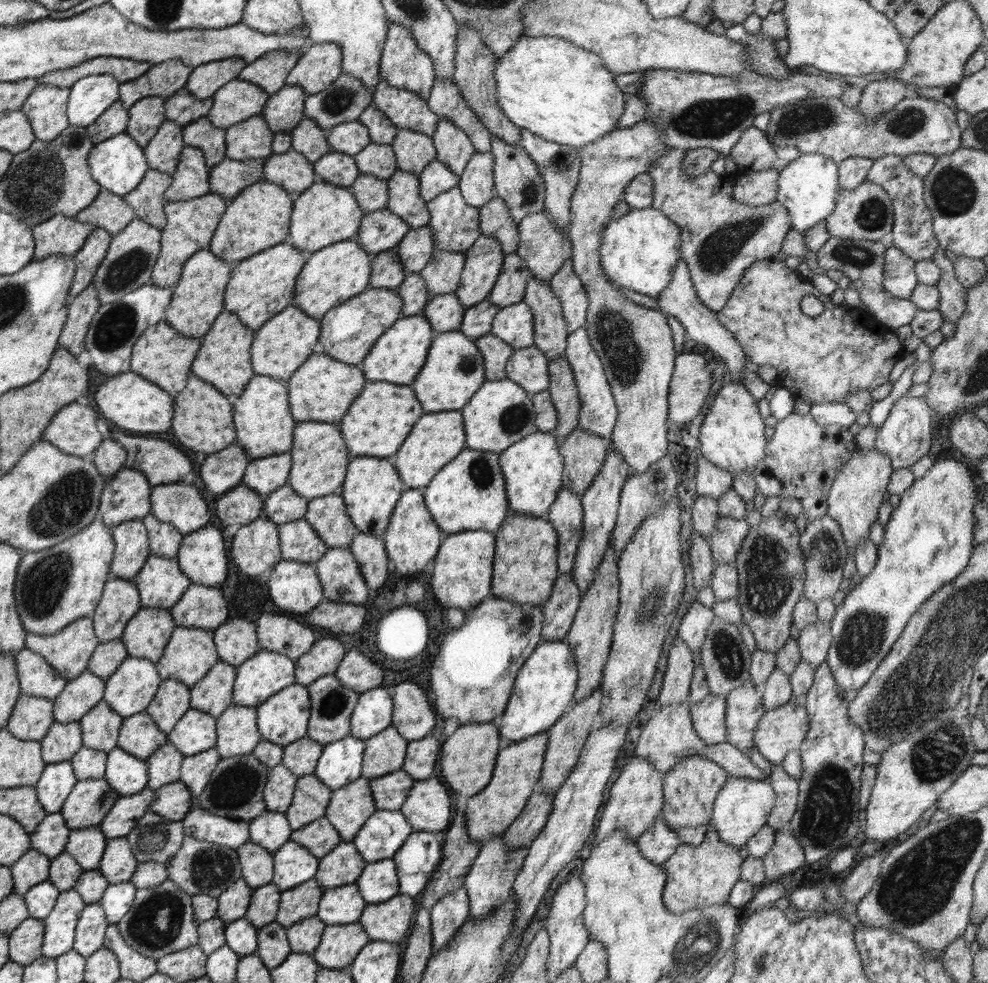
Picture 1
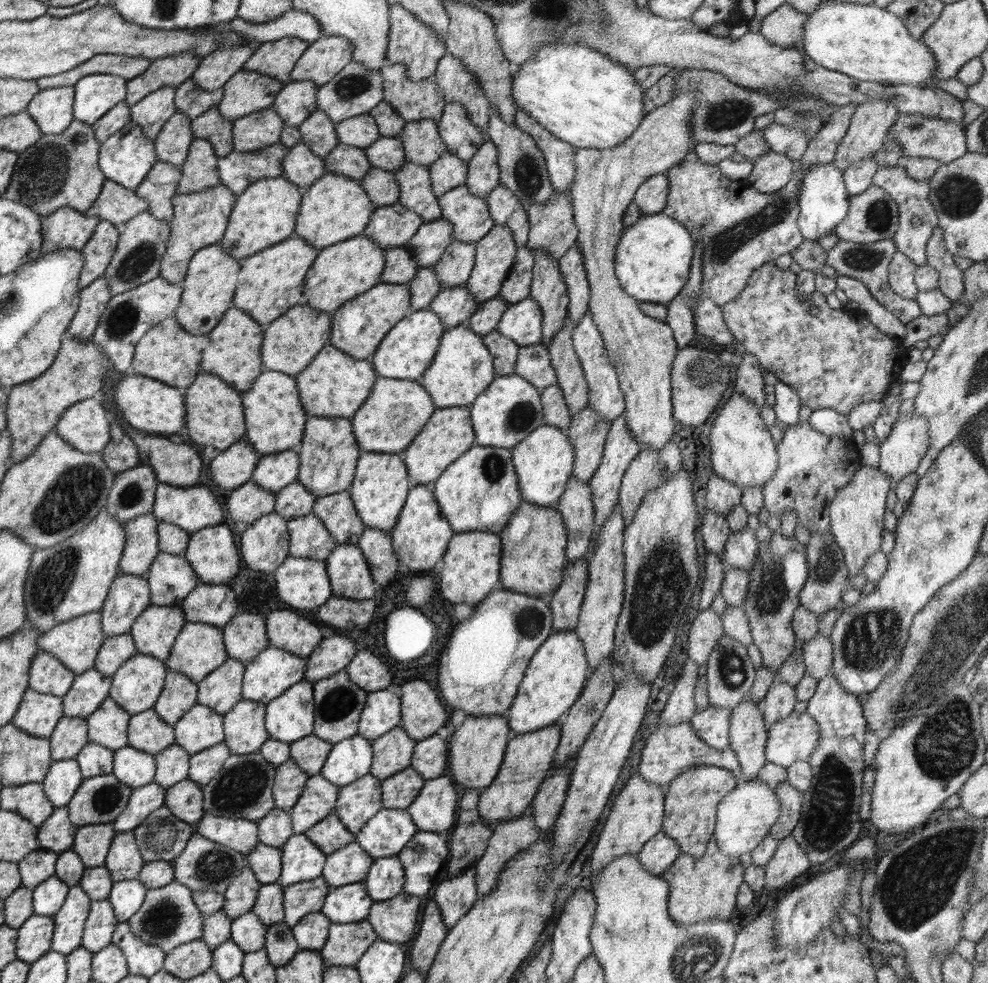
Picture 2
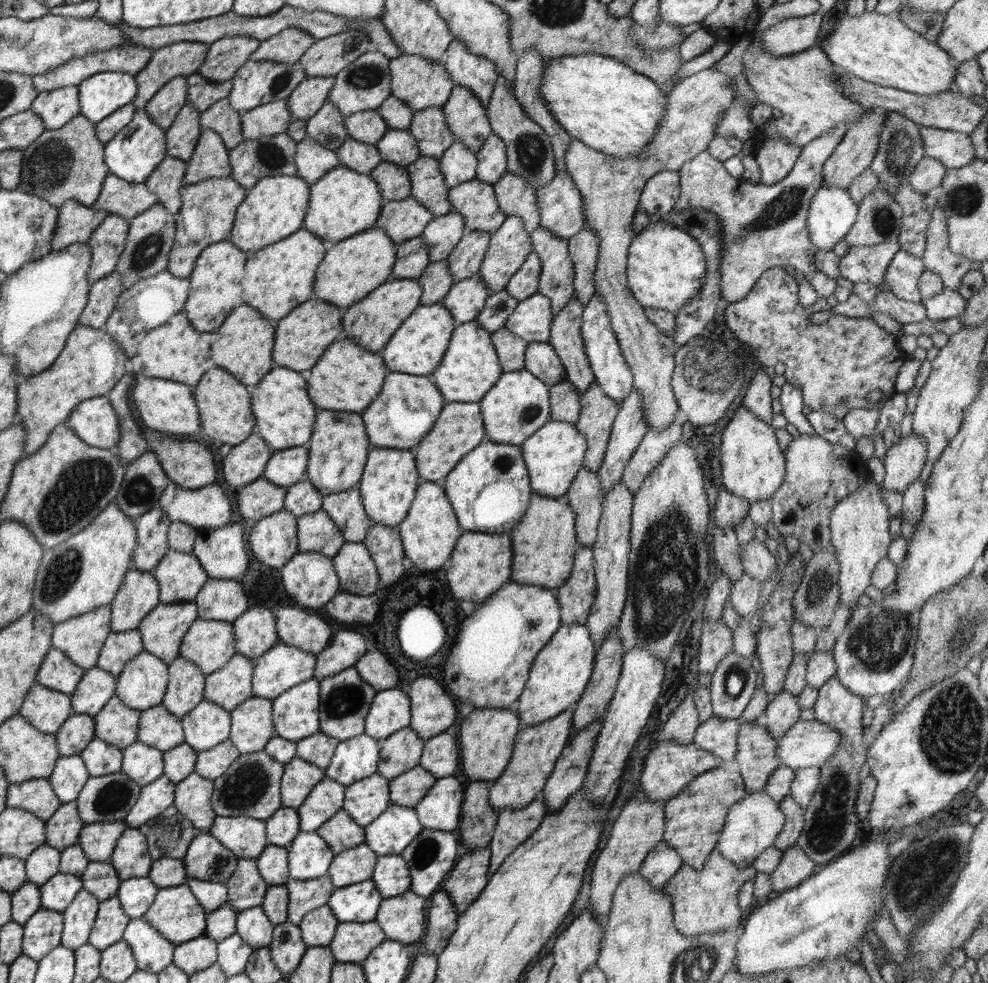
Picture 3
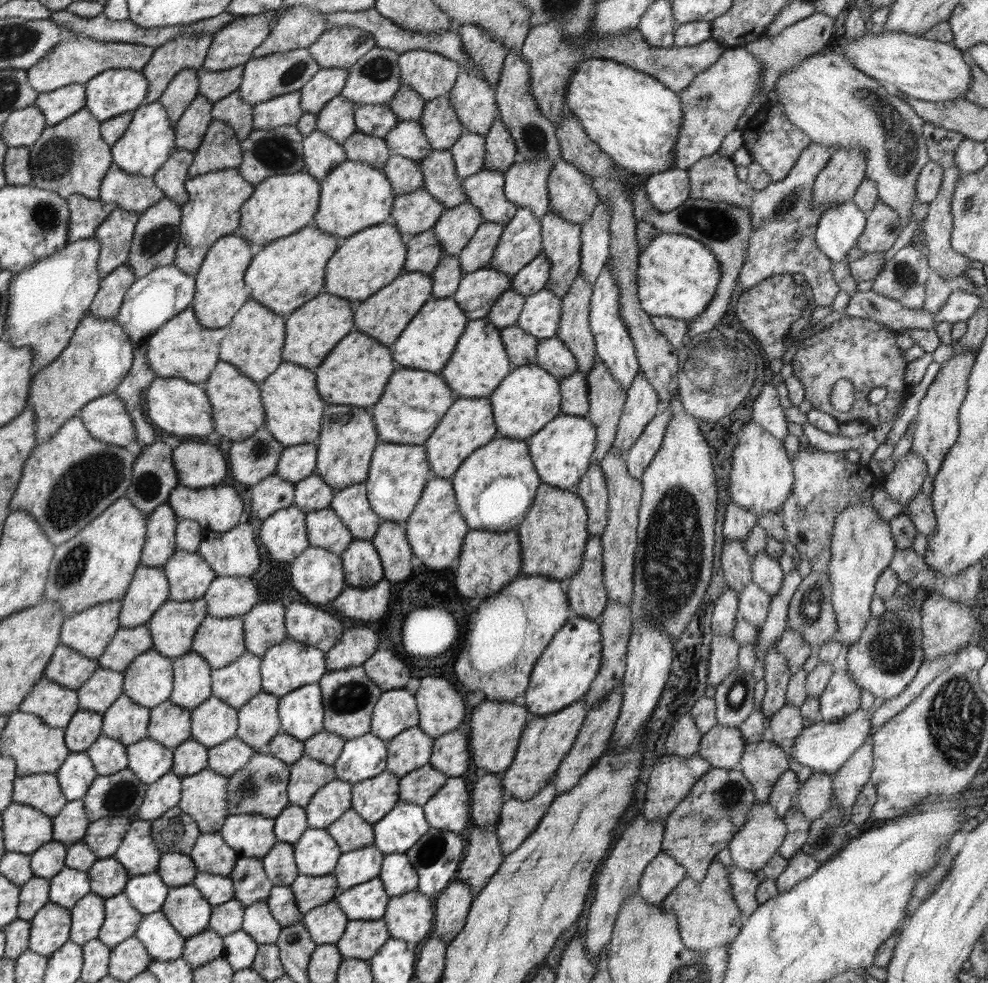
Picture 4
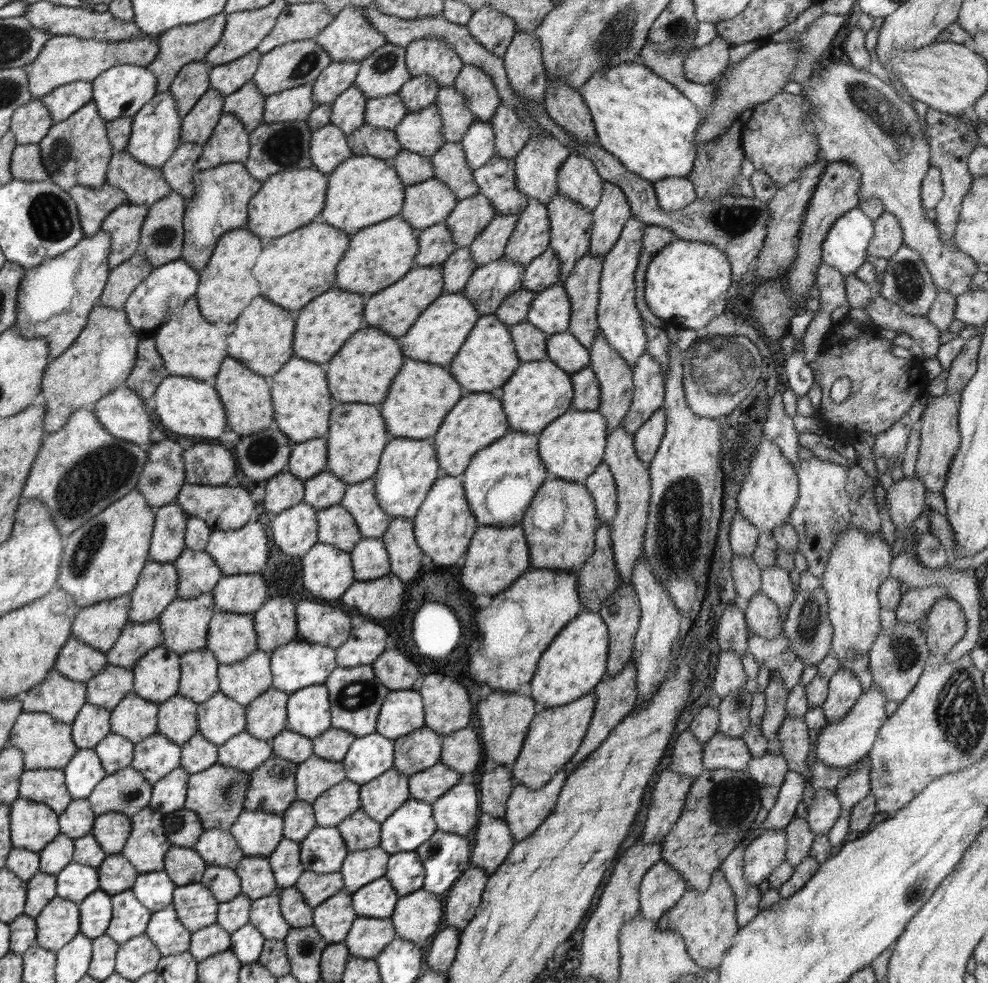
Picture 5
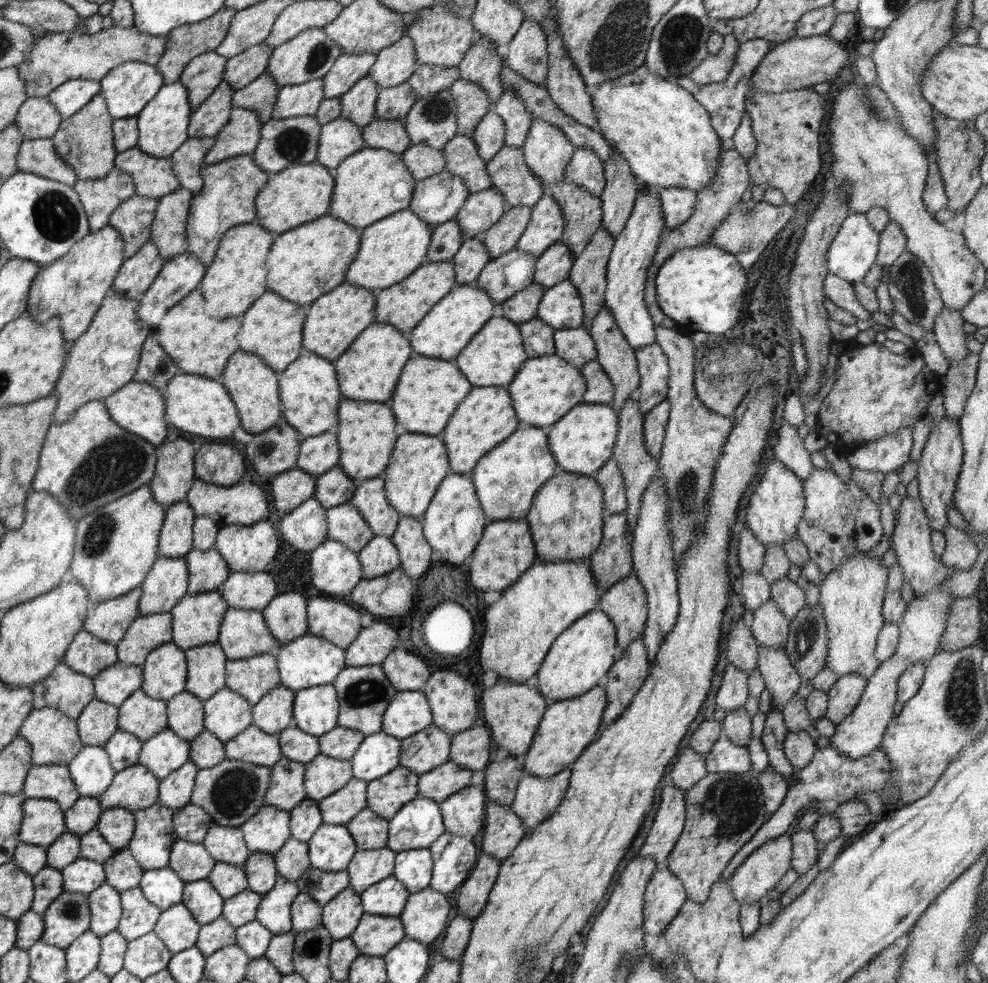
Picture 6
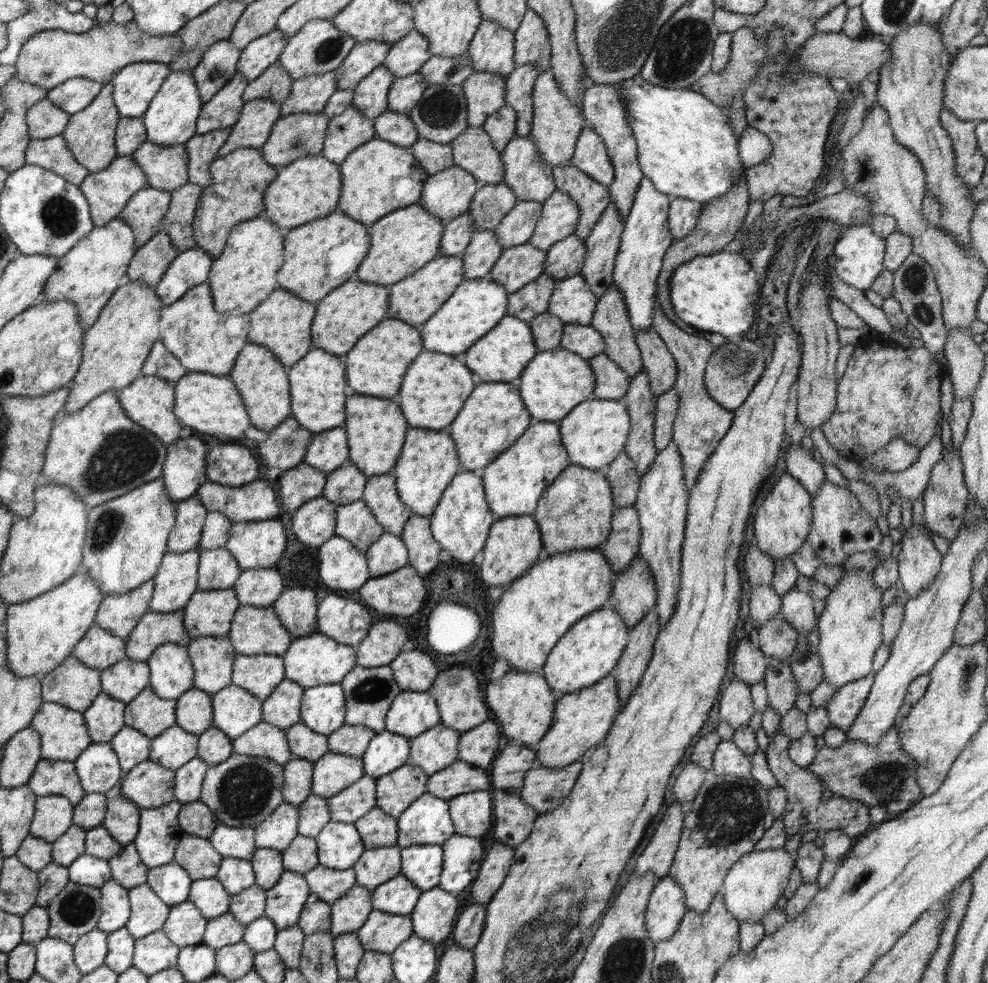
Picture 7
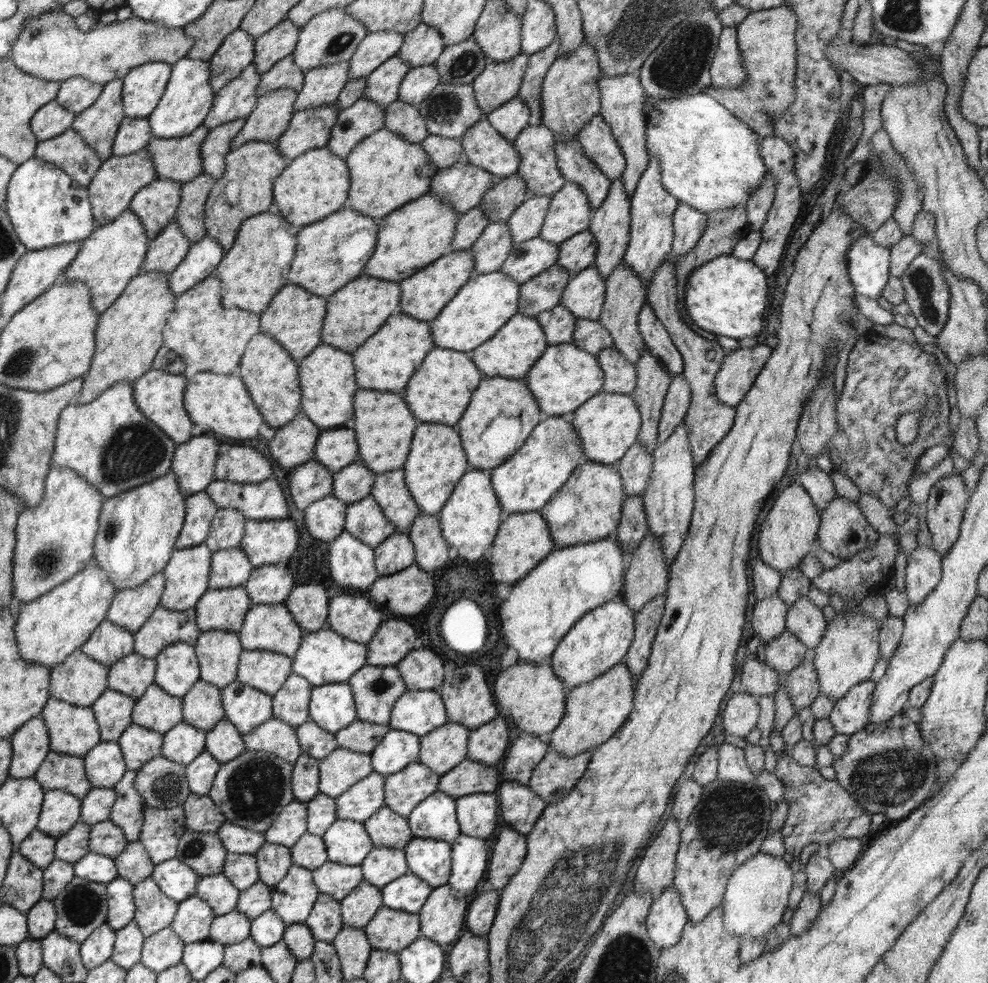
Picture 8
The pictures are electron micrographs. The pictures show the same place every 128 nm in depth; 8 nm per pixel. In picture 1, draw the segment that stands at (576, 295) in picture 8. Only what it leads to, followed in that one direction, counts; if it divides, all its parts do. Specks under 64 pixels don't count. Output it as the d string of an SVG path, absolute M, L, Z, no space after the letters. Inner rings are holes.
M524 302L501 308L493 318L490 333L515 349L534 345L531 308Z

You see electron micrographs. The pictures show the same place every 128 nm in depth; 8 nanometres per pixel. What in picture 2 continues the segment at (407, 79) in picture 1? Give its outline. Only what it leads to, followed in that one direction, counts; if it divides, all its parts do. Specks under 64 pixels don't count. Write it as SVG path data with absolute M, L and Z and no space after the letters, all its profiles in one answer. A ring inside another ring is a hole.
M398 4L389 7L389 21L386 63L404 65L410 81L419 82L432 78L438 68L438 62L447 53L445 38L437 36L429 26L422 24L409 10Z

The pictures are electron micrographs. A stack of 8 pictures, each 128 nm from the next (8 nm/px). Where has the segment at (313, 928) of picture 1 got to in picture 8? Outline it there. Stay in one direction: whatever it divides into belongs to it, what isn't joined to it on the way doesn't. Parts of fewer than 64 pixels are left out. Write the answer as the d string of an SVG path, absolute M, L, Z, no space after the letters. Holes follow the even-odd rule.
M362 880L340 901L343 926L363 929L382 905L381 887Z

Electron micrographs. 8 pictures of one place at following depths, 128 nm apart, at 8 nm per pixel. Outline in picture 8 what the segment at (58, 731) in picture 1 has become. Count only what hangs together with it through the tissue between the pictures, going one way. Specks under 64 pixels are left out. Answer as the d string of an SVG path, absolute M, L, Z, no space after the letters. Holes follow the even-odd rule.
M107 689L105 692L102 692L102 696L90 706L94 711L96 722L100 728L102 741L117 741L121 737L126 727L132 723L131 714L134 710L134 705L136 705L136 701L137 700L131 697L120 694L120 692Z

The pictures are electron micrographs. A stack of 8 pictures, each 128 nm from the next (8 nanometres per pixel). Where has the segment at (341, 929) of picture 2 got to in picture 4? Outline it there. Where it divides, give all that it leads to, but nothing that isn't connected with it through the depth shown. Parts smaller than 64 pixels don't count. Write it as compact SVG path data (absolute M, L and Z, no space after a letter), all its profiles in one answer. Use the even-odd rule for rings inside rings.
M383 918L370 921L349 920L344 934L335 945L344 959L368 961L390 937Z

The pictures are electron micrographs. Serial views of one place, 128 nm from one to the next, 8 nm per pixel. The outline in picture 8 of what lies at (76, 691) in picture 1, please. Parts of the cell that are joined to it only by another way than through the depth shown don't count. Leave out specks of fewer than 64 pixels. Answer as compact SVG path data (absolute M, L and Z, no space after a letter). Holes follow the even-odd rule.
M134 652L122 657L109 668L108 689L137 700L154 684L156 665L154 658L144 658Z

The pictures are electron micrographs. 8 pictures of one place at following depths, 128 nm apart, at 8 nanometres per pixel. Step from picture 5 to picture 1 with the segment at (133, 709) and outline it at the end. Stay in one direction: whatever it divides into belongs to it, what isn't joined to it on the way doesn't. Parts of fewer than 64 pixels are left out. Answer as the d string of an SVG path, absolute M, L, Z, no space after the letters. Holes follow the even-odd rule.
M104 700L98 702L79 720L83 745L109 753L117 746L123 719Z

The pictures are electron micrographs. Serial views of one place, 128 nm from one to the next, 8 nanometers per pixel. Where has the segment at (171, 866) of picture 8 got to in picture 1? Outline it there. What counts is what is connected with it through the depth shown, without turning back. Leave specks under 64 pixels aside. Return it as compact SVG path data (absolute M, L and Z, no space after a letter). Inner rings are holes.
M131 881L106 887L98 903L104 909L109 924L116 924L130 910L137 890Z

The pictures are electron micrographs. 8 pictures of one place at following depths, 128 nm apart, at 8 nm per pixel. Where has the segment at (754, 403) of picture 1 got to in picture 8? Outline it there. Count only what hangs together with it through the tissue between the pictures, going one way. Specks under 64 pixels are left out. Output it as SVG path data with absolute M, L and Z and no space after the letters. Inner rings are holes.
M798 482L790 484L777 496L764 523L760 525L758 554L762 562L774 568L781 576L790 570L796 570L806 554L815 552L820 523L819 510L814 506L807 490Z

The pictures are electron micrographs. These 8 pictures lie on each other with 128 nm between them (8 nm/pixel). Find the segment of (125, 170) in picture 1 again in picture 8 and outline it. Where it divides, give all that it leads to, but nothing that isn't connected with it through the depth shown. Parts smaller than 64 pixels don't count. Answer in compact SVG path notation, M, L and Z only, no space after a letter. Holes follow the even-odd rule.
M181 58L172 65L170 80L166 85L166 92L162 94L162 100L158 102L156 110L147 116L152 128L152 136L166 139L181 138L191 134L203 125L214 98L214 91L210 86L210 60Z

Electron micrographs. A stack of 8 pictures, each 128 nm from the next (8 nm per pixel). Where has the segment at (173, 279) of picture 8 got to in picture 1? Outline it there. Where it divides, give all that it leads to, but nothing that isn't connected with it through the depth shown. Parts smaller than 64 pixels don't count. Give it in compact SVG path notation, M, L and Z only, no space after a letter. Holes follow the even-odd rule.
M149 283L124 294L116 302L101 304L92 317L85 340L85 349L92 357L94 370L109 377L128 371L136 340L145 328L165 320L165 310L172 300L173 292L173 287L162 288Z

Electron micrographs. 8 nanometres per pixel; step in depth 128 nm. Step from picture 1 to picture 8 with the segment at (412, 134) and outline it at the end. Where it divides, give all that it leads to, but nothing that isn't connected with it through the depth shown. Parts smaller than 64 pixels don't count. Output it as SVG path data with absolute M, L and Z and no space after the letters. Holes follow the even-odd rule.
M521 52L508 62L489 62L485 70L474 78L476 103L483 114L493 112L517 96L528 67L528 54Z

